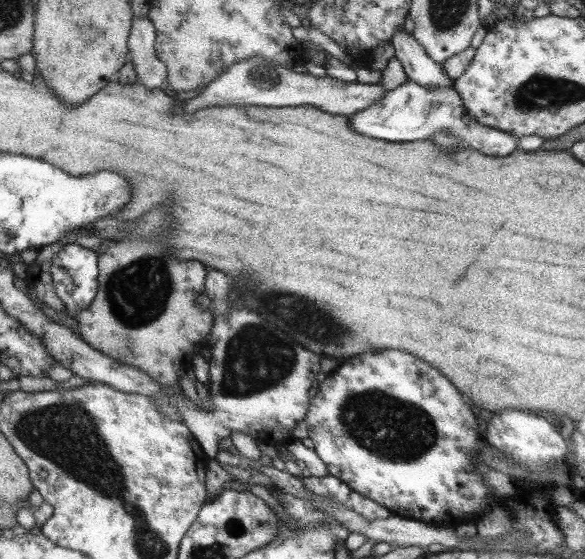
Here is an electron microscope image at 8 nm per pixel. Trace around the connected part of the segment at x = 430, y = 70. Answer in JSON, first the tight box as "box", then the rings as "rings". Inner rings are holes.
{"box":[390,28,453,90],"rings":[[[402,28],[391,37],[390,42],[395,51],[394,58],[401,63],[407,79],[416,86],[432,90],[453,85],[441,64],[430,59],[424,48]]]}

